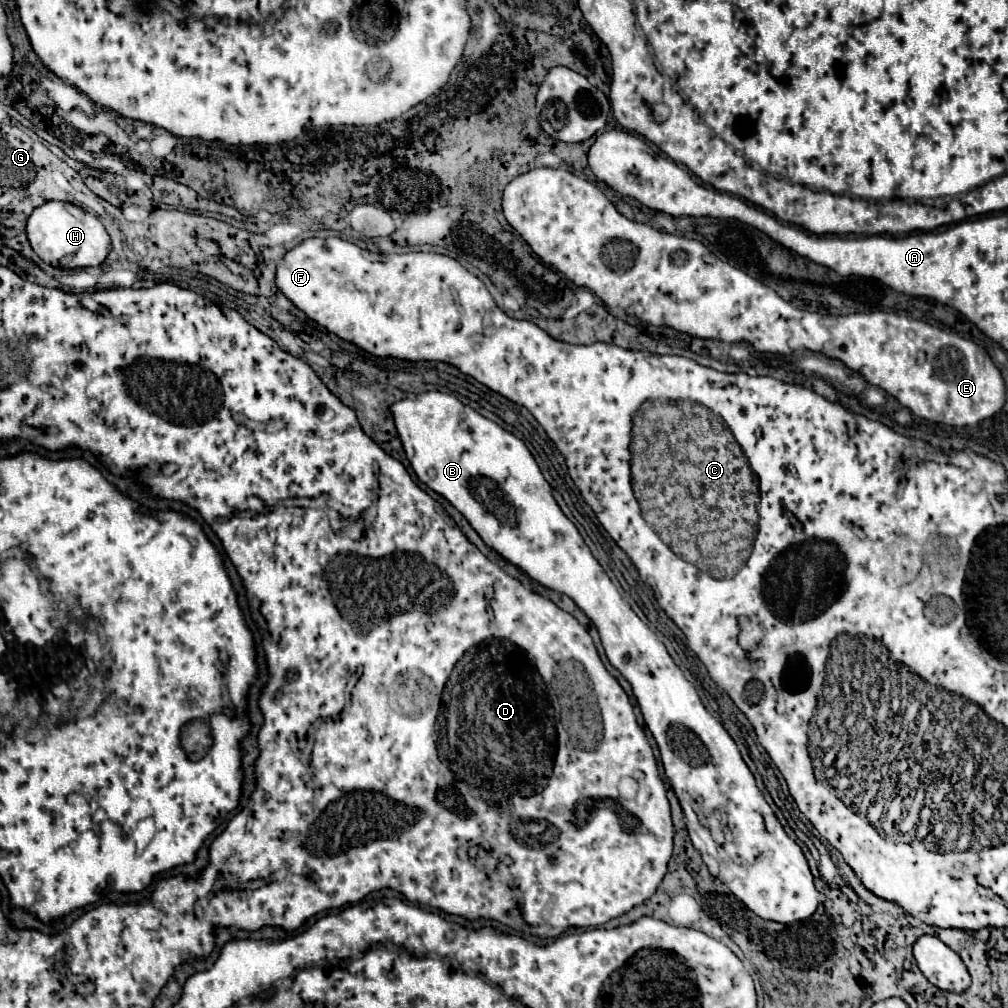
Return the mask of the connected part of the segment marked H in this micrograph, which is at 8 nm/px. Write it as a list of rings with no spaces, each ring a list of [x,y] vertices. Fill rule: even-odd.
[[[46,201],[36,207],[26,225],[28,241],[34,253],[48,265],[60,269],[76,269],[76,267],[98,267],[110,249],[110,237],[102,225],[102,221],[66,201]]]

